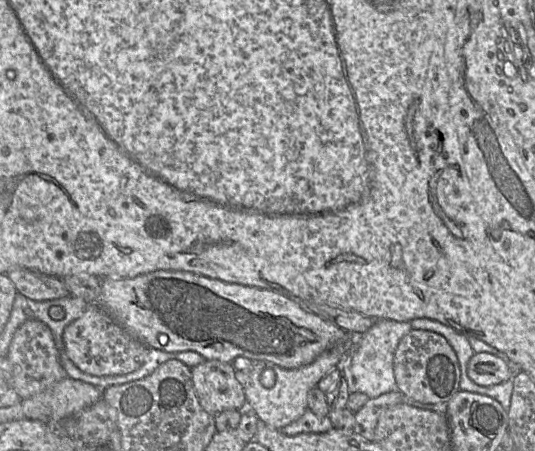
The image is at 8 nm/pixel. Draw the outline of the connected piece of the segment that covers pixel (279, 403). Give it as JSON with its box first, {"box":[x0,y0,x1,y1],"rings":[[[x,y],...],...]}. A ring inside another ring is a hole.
{"box":[231,342,346,430],"rings":[[[346,342],[337,344],[318,356],[312,363],[293,370],[245,357],[236,357],[231,364],[235,369],[237,380],[244,388],[247,408],[252,410],[259,420],[268,427],[280,430],[303,416],[308,409],[309,392],[317,386],[327,372],[337,367],[345,352]],[[268,368],[276,374],[276,382],[272,388],[265,388],[260,381],[262,372]]]}

